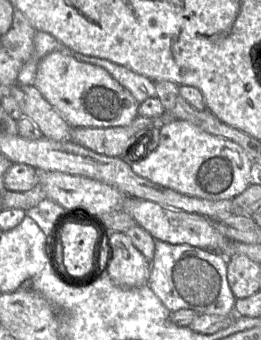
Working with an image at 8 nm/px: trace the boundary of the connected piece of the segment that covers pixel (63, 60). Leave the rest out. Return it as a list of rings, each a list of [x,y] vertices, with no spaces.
[[[52,52],[39,62],[34,86],[71,127],[126,126],[138,116],[139,103],[104,68],[60,52]]]

